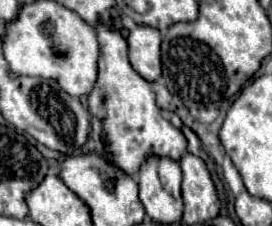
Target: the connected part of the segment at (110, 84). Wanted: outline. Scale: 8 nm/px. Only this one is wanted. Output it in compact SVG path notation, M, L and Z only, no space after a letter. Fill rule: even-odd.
M113 19L111 23L99 21L95 27L99 41L99 77L89 93L89 113L93 115L93 147L103 157L109 157L117 167L125 169L125 173L135 175L139 165L153 155L167 155L175 161L187 149L187 141L179 129L175 129L167 119L163 119L161 111L155 105L155 93L151 91L149 81L145 81L127 59L127 41L121 33L121 19Z

